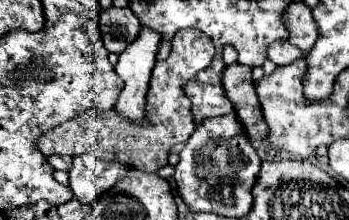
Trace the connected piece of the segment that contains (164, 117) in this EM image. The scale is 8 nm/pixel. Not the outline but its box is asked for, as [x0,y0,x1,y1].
[39,30,215,172]

